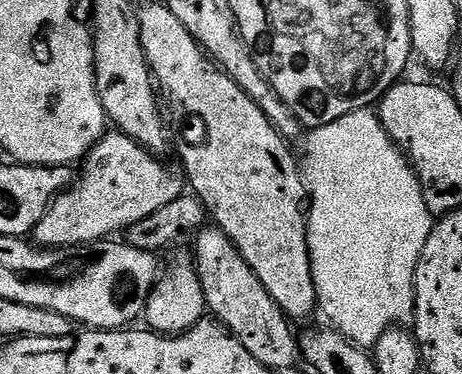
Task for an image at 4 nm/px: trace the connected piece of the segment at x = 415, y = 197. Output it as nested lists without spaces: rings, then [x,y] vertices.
[[[372,108],[351,111],[347,115],[343,115],[343,119],[335,119],[335,123],[327,123],[323,127],[312,130],[308,136],[309,138],[305,141],[305,161],[303,157],[303,180],[308,197],[307,247],[311,259],[311,275],[315,279],[319,313],[320,316],[325,316],[329,320],[326,322],[338,333],[342,333],[350,343],[369,351],[379,343],[379,339],[388,329],[400,326],[413,317],[413,304],[417,298],[415,288],[417,264],[421,258],[423,247],[433,230],[435,217],[429,212],[417,173],[413,170],[408,156],[393,144],[393,138],[381,125],[380,119],[377,118],[376,112]]]

